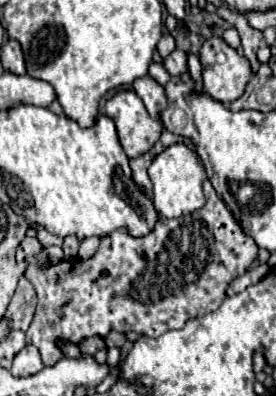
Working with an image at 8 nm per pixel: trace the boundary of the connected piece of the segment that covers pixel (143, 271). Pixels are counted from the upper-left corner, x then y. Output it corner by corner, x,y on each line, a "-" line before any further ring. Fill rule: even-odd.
204,180
204,196
206,204
200,210
172,220
160,218
160,222
146,236
136,238
124,228
104,236
98,252
88,260
62,260
42,270
36,258
40,242
28,236
22,240
16,258
28,260
26,276
38,292
38,306
34,320
26,332
26,340
40,350
44,366
52,366
58,358
62,358
62,352
56,346
60,338
78,344
86,336
106,336
110,330
118,330
124,334
136,332
158,338
168,330
182,328
190,318
214,312
222,304
230,282
242,276
258,258
258,246
248,234
244,234
244,230
240,230
240,224
216,196
216,190
208,180

